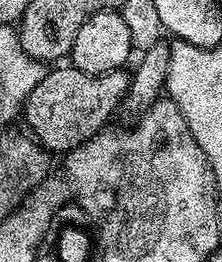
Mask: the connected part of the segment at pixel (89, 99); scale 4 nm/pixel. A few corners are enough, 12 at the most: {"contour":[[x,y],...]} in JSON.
{"contour":[[71,67],[56,93],[24,102],[29,131],[67,155],[105,128],[128,93],[127,72]]}

